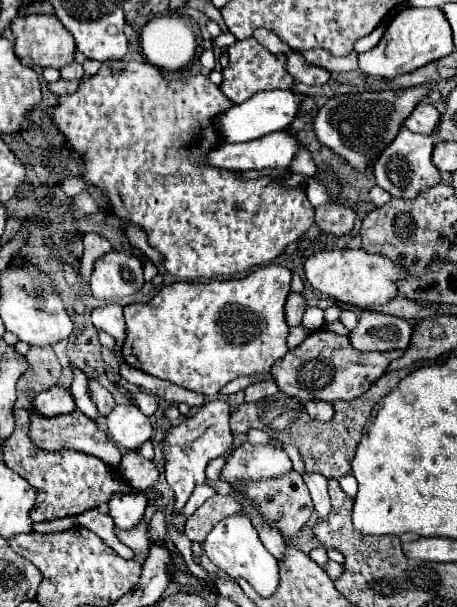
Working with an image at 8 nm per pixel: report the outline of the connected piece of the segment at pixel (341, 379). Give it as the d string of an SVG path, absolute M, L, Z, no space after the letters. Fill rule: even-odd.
M316 330L308 334L308 338L296 350L290 350L272 366L272 378L286 396L298 396L302 404L308 400L354 400L384 374L392 360L400 358L402 354L402 350L358 352L352 350L350 338L328 330Z

